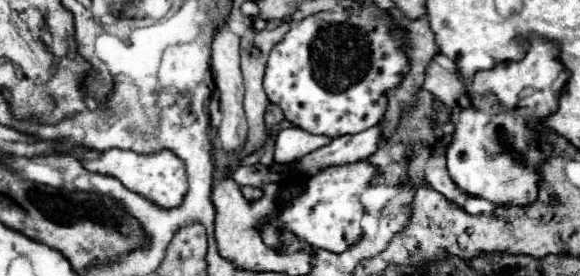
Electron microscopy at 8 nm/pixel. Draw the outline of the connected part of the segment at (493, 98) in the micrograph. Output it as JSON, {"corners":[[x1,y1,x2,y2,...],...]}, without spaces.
{"corners":[[528,35,526,39,528,39,528,51,526,51,524,59,520,59,520,61,504,61,504,63,494,65,492,69,476,71,474,77,466,81,466,91,468,91,468,97,470,97,470,105,468,105,468,107,462,107,462,109,458,111,458,115,454,115,454,111,452,111,452,115,450,115,450,119,452,119,452,123,454,123,456,127,454,127,454,131,450,133,448,143,446,143,446,169,448,169,450,177,452,177,452,181,454,181,464,193,474,195,474,197,480,197,480,199,486,199,486,201,490,201,494,207,524,207,524,205,534,203,534,201,538,199,538,183,540,183,540,179,542,179,540,169,544,167,546,159,552,155,552,145,550,145,548,141,540,139,538,127,542,125,542,121,544,121,546,117,550,117,550,115,556,113,556,109,558,109,558,99,554,99,550,87,552,87,552,81,558,77,558,73,564,69,564,63,562,63,562,59,560,59,560,47,558,47,556,43,552,43,552,41,544,39,544,37,536,37,536,35]]}

